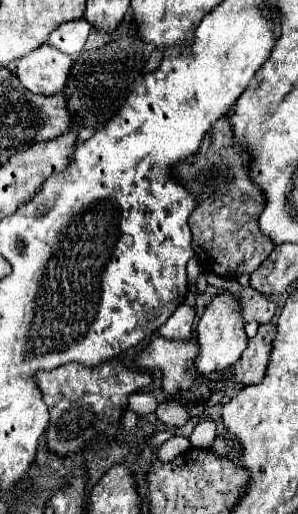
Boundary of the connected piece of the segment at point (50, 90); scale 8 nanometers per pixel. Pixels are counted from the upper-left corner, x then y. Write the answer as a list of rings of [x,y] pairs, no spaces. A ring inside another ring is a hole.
[[[41,45],[17,61],[17,79],[25,89],[37,95],[55,95],[61,93],[69,75],[73,61],[61,51]]]

